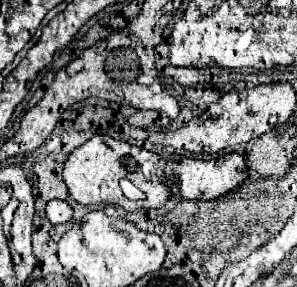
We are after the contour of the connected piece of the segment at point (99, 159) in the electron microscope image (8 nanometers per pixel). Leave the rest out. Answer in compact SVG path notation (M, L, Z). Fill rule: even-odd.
M94 134L88 142L84 142L82 146L74 148L68 156L68 160L64 162L64 170L62 170L62 176L64 176L64 182L72 194L72 198L78 202L78 204L116 204L116 206L122 206L124 210L132 212L136 208L160 208L168 198L170 198L170 188L160 180L160 156L154 154L154 152L148 152L144 148L138 148L138 146L132 146L128 142L122 142L122 140L114 140L110 136L104 136L104 134ZM120 178L128 178L134 182L134 186L138 186L144 194L146 194L146 200L128 200L122 190L120 190Z

